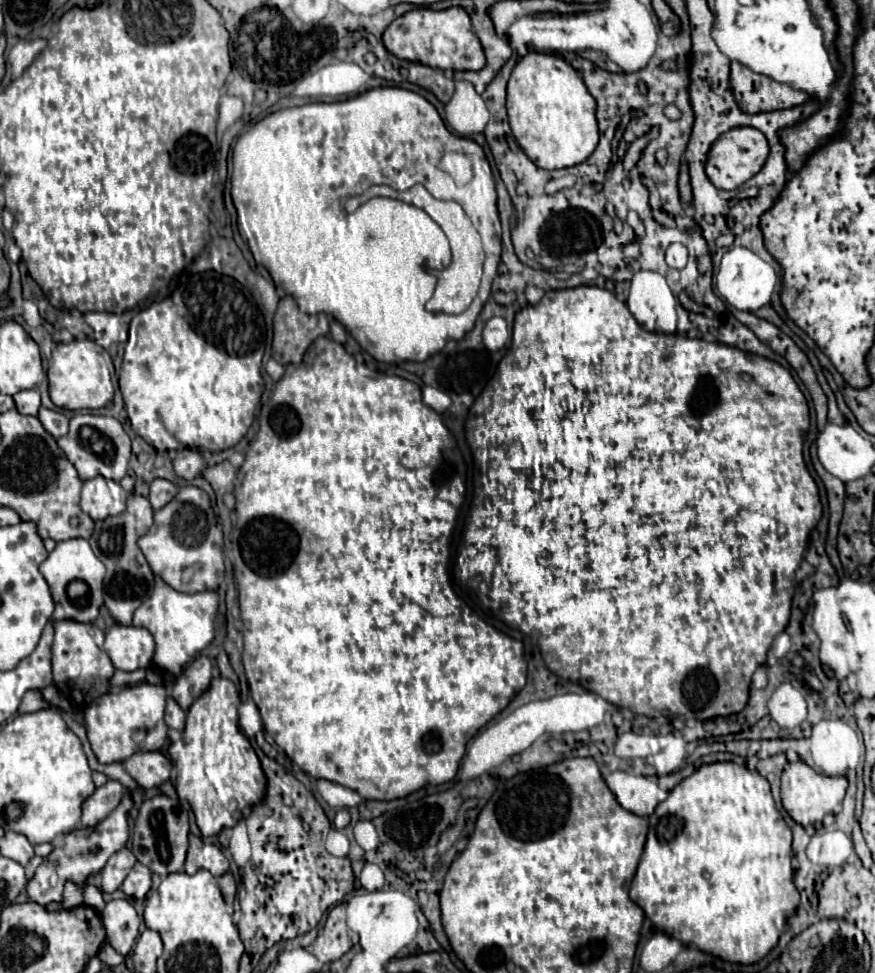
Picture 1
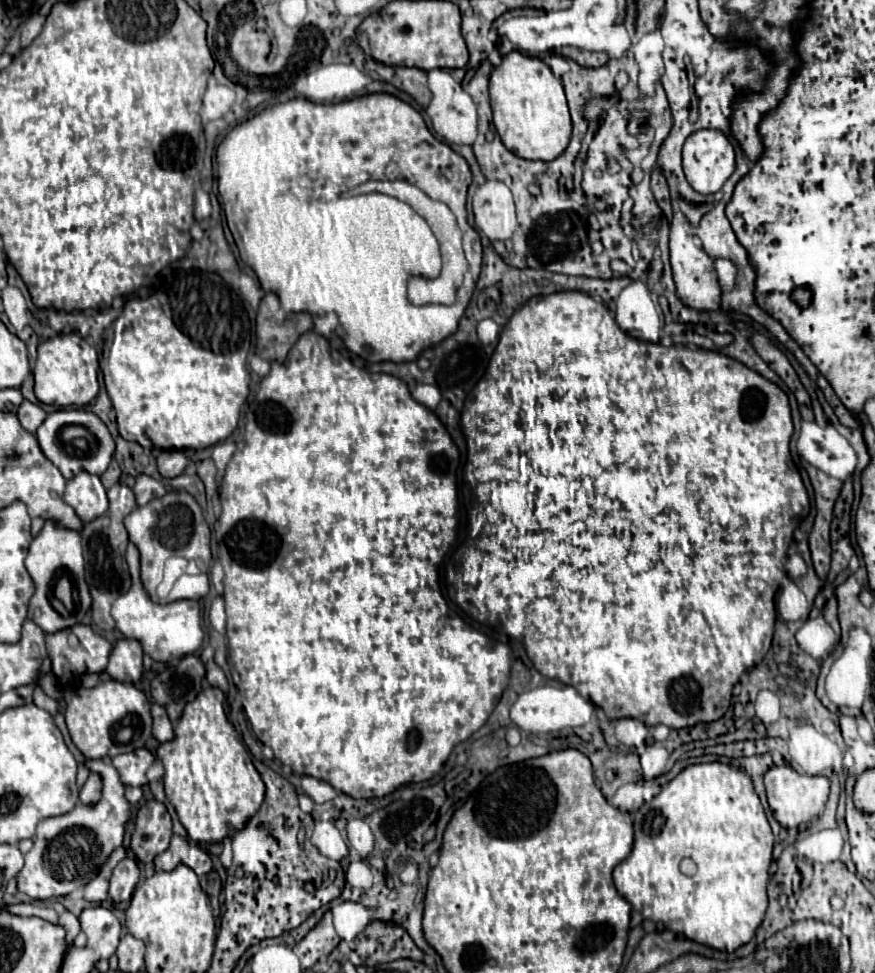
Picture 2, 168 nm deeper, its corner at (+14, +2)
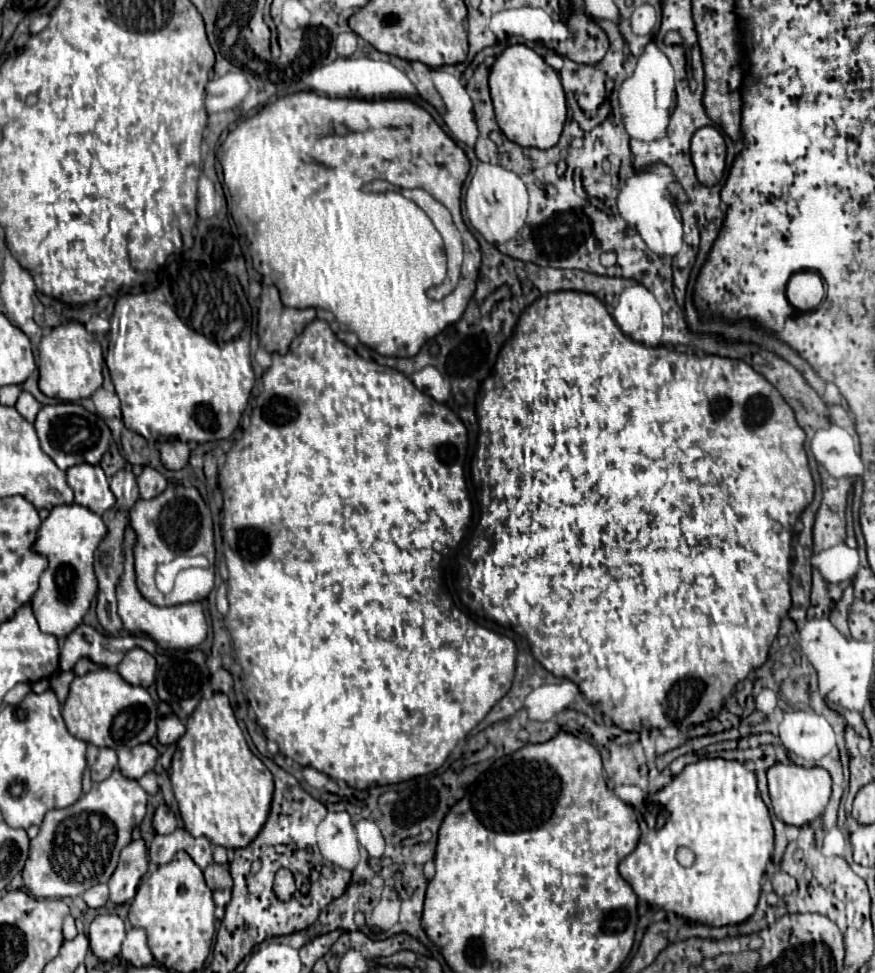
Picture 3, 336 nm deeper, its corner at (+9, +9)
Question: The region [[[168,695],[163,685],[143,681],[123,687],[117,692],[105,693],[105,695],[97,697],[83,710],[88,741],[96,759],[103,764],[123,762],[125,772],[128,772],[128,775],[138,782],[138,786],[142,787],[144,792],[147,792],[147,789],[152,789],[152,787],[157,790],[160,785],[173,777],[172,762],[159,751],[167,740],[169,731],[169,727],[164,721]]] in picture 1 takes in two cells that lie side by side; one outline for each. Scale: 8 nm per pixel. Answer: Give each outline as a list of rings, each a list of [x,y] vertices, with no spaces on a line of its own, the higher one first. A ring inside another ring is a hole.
[[[143,681],[117,692],[105,693],[86,706],[83,710],[86,733],[99,763],[123,762],[140,751],[159,751],[169,731],[164,721],[168,695],[163,685]]]
[[[140,751],[123,761],[123,767],[128,775],[138,782],[138,786],[157,790],[164,782],[173,777],[172,762],[164,757],[160,751]]]

